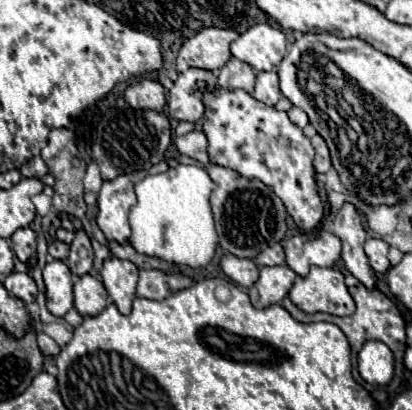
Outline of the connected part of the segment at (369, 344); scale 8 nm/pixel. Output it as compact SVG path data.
M367 341L359 350L359 374L369 384L389 384L393 376L393 354L380 341Z

